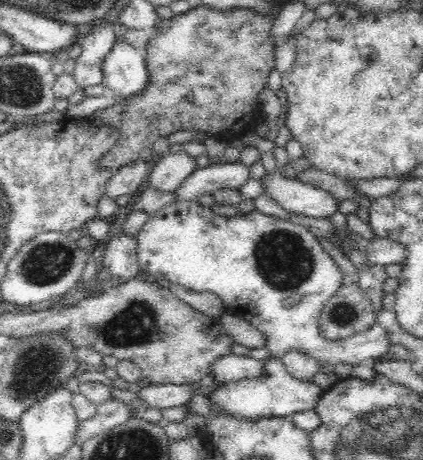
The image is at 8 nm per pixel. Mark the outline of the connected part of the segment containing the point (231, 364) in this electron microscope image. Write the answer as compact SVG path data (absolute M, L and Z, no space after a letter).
M233 353L219 356L210 367L210 374L215 382L227 383L240 379L259 377L263 373L264 362L255 358L236 355Z

